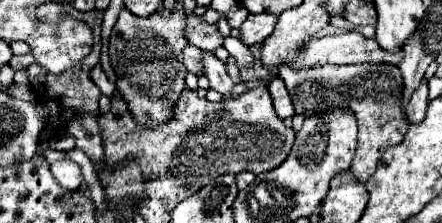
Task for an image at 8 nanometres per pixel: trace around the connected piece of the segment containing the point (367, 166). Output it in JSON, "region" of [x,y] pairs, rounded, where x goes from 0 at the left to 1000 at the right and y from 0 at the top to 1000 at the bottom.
{"region":[[[801,287],[801,296],[729,296],[719,314],[679,314],[679,323],[661,323],[652,296],[633,296],[629,341],[643,359],[643,377],[656,413],[670,511],[697,520],[701,502],[715,502],[715,493],[729,502],[738,484],[769,475],[769,430],[783,439],[778,475],[787,475],[810,529],[810,664],[805,664],[805,700],[796,717],[796,780],[810,816],[828,816],[846,780],[851,735],[855,735],[860,700],[869,691],[869,673],[887,646],[900,646],[923,583],[923,538],[905,502],[910,350],[905,350],[900,296],[887,296],[887,287]]]}

